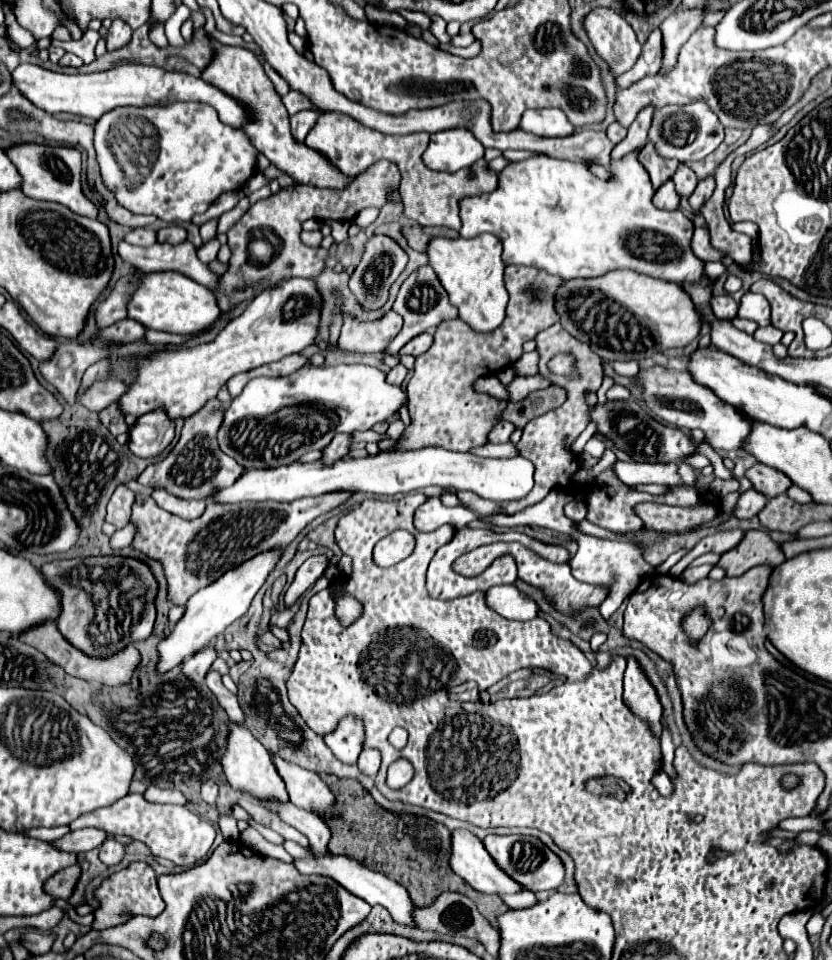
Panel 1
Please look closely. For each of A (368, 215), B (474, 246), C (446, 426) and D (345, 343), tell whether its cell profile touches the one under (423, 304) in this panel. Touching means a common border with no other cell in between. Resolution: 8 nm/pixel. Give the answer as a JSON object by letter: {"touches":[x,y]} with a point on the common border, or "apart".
{"A":"apart","B":{"touches":[444,289]},"C":{"touches":[444,321]},"D":{"touches":[400,328]}}

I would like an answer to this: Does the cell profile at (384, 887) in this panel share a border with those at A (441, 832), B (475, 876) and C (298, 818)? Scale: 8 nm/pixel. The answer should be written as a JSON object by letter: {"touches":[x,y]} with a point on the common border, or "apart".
{"A":{"touches":[380,873]},"B":"apart","C":{"touches":[320,853]}}

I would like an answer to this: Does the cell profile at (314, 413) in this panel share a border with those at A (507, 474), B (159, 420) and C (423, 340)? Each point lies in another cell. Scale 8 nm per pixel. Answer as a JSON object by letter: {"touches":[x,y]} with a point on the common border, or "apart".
{"A":{"touches":[271,467]},"B":"apart","C":"apart"}

